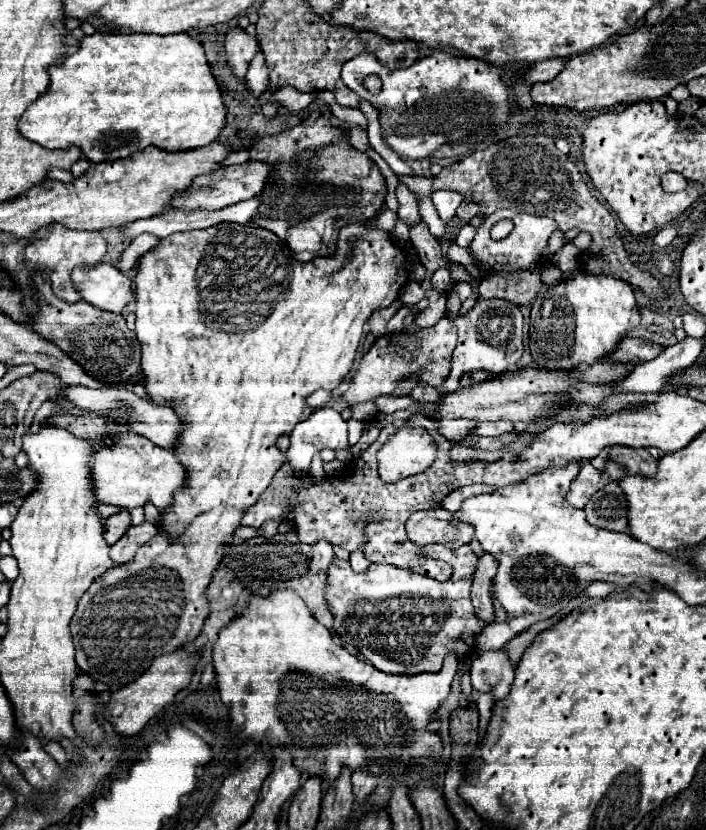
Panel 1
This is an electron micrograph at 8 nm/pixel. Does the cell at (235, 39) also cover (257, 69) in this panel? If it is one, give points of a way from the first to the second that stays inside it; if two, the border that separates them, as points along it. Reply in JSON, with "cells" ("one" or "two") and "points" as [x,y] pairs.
{"cells":"two","points":[[245,79],[245,76],[248,72],[249,64],[251,63],[251,60],[253,60],[253,58],[257,55],[257,52],[259,52],[260,49]]}

